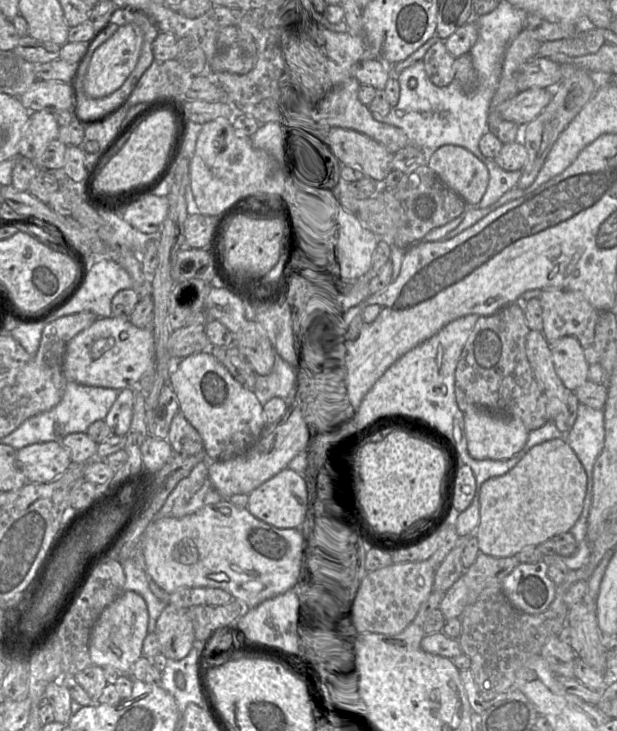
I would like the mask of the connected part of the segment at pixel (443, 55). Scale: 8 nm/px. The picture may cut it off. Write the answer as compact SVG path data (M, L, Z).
M443 40L428 49L423 61L426 73L434 85L444 87L454 80L455 57L449 53Z

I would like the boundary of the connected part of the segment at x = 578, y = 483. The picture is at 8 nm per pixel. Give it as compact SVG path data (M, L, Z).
M565 436L535 445L528 450L521 460L507 473L501 476L489 478L482 484L479 498L480 522L474 533L478 539L480 552L494 557L510 557L516 555L526 546L537 546L560 533L569 532L581 515L586 489L587 475L585 469L571 446L568 444Z

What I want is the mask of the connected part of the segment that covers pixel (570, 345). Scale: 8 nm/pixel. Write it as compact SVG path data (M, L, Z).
M564 336L550 342L555 371L565 387L574 391L588 380L589 363L577 338Z

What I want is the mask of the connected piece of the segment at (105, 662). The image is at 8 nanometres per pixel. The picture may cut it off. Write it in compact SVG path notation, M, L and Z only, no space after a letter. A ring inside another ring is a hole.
M125 591L107 606L90 633L90 655L94 665L113 667L123 675L142 657L143 641L148 635L149 614L143 597L134 591Z

